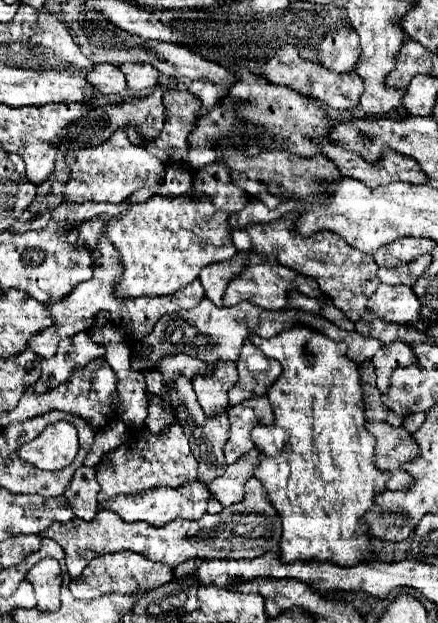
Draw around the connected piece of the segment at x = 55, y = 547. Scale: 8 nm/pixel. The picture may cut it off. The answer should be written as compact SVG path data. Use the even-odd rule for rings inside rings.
M42 538L42 548L38 550L38 554L40 554L42 558L46 558L46 556L56 558L56 560L58 560L58 562L64 566L64 552L62 552L62 548L60 548L60 544L58 544L56 540Z

